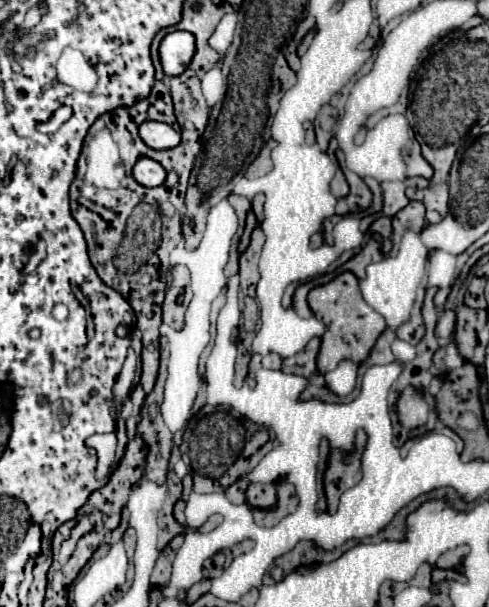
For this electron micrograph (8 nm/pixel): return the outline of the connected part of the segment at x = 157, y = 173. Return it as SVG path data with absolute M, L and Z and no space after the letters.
M142 157L134 165L134 179L144 187L158 187L166 179L166 171L158 161L154 161L150 157Z

